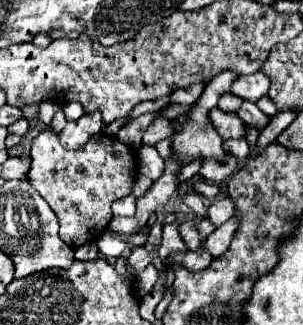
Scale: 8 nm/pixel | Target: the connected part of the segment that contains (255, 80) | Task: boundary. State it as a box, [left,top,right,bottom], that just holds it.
[230,71,270,103]

